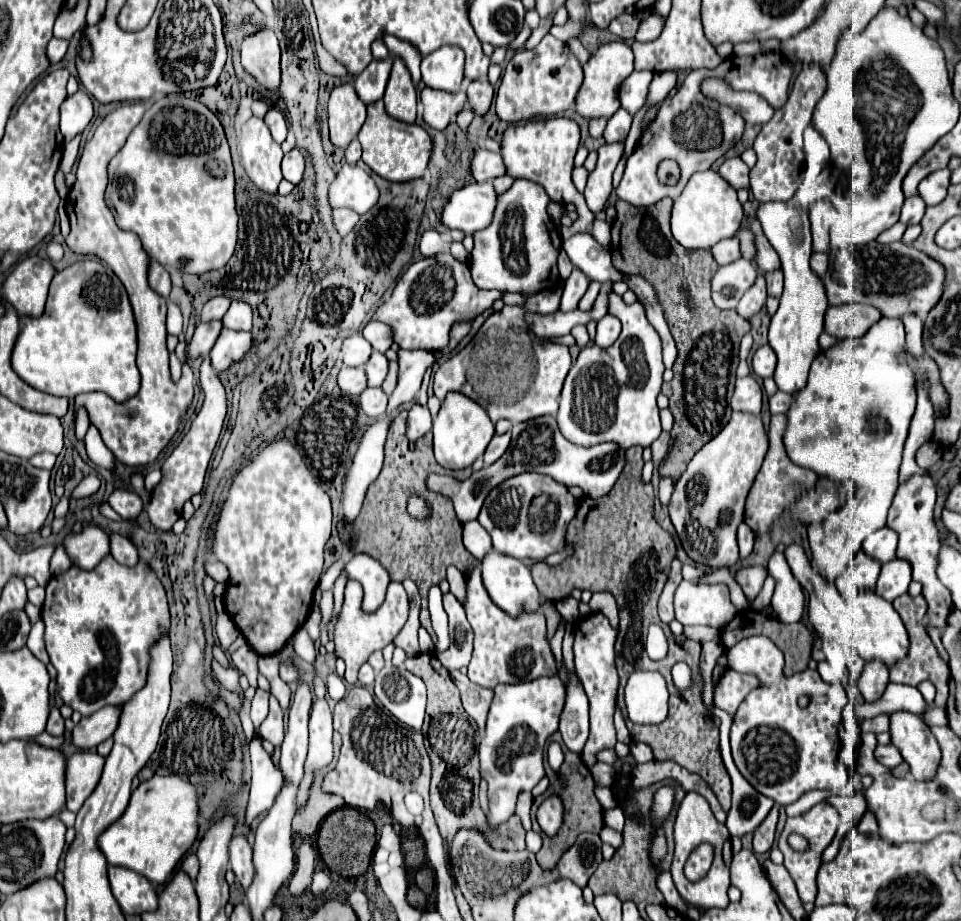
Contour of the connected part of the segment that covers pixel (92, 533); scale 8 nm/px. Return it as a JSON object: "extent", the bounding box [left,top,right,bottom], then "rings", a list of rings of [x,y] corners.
{"extent":[61,526,109,570],"rings":[[[85,526],[79,534],[69,532],[61,544],[69,560],[83,570],[95,568],[109,554],[109,536],[99,526]]]}

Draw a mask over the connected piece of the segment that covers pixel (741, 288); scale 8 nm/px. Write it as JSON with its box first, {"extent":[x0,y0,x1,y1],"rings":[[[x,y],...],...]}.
{"extent":[711,258,757,310],"rings":[[[743,258],[735,260],[733,264],[719,266],[711,280],[711,298],[715,306],[721,310],[735,308],[745,290],[755,282],[755,278],[757,268]]]}

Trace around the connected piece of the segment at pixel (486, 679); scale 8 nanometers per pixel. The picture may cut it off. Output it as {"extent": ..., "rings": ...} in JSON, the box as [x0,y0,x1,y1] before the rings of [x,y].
{"extent":[463,566,555,690],"rings":[[[477,566],[465,570],[463,576],[467,584],[467,598],[463,606],[469,624],[475,630],[475,650],[467,674],[469,680],[483,688],[493,690],[497,684],[519,684],[541,676],[553,676],[555,660],[547,642],[543,612],[531,612],[531,614],[525,612],[519,618],[517,616],[513,618],[507,612],[501,612],[497,604],[493,604],[493,600],[485,592],[485,586],[481,582],[481,570]]]}

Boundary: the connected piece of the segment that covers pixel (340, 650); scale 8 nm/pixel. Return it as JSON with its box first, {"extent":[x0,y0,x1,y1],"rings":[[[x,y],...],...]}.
{"extent":[333,580,409,684],"rings":[[[349,580],[347,586],[345,586],[343,606],[341,606],[341,612],[337,616],[337,624],[335,624],[335,632],[333,632],[333,642],[335,642],[335,652],[333,654],[345,662],[345,666],[347,666],[345,680],[349,684],[357,682],[357,672],[359,672],[361,664],[369,658],[371,652],[383,650],[387,644],[391,644],[391,640],[403,628],[403,624],[407,620],[407,612],[409,612],[409,600],[407,600],[407,594],[405,594],[401,582],[391,582],[387,586],[385,600],[375,612],[371,612],[371,614],[363,612],[361,602],[363,602],[361,584],[357,580]]]}

